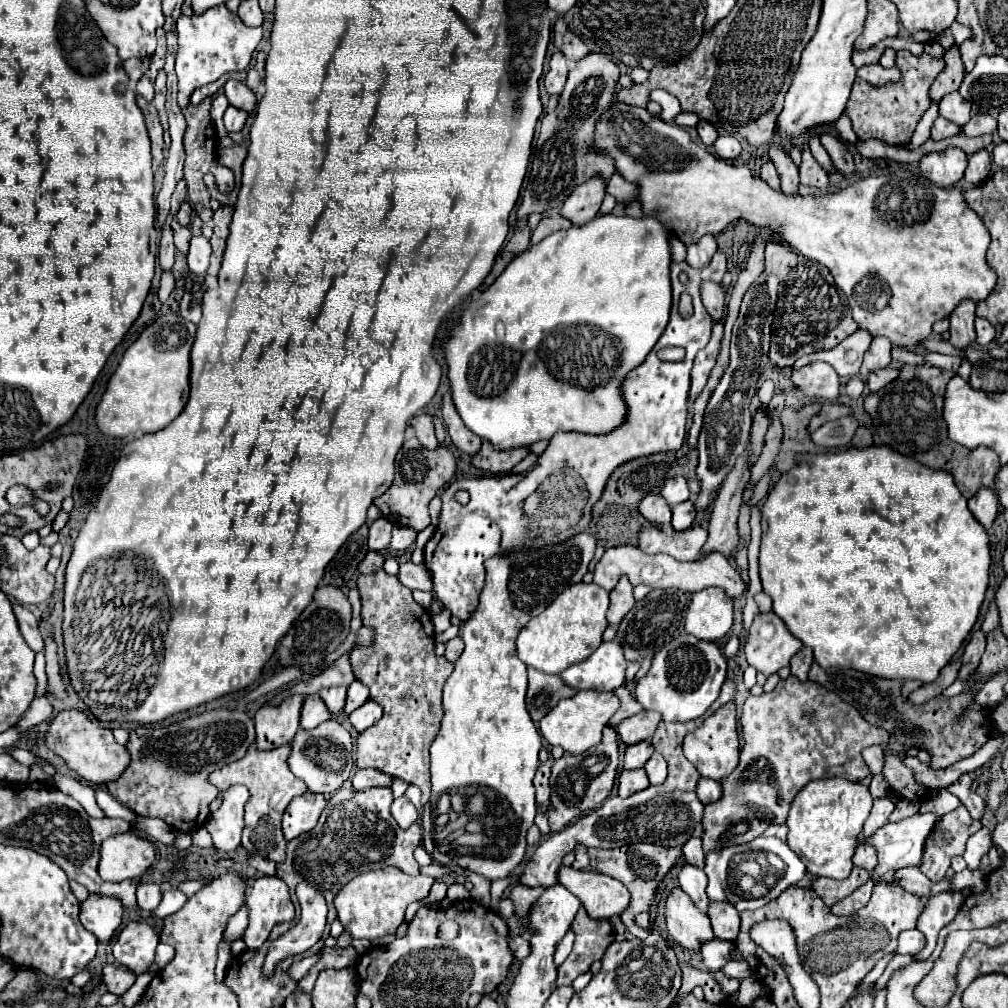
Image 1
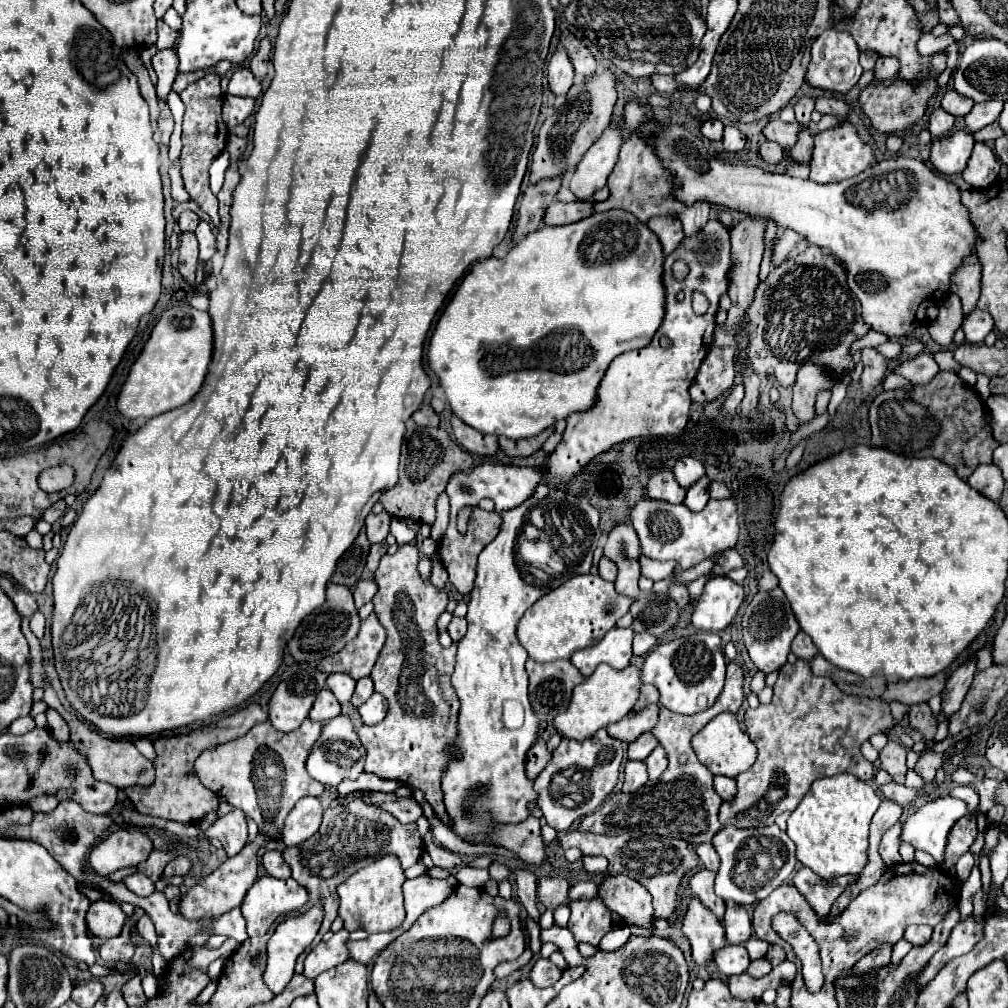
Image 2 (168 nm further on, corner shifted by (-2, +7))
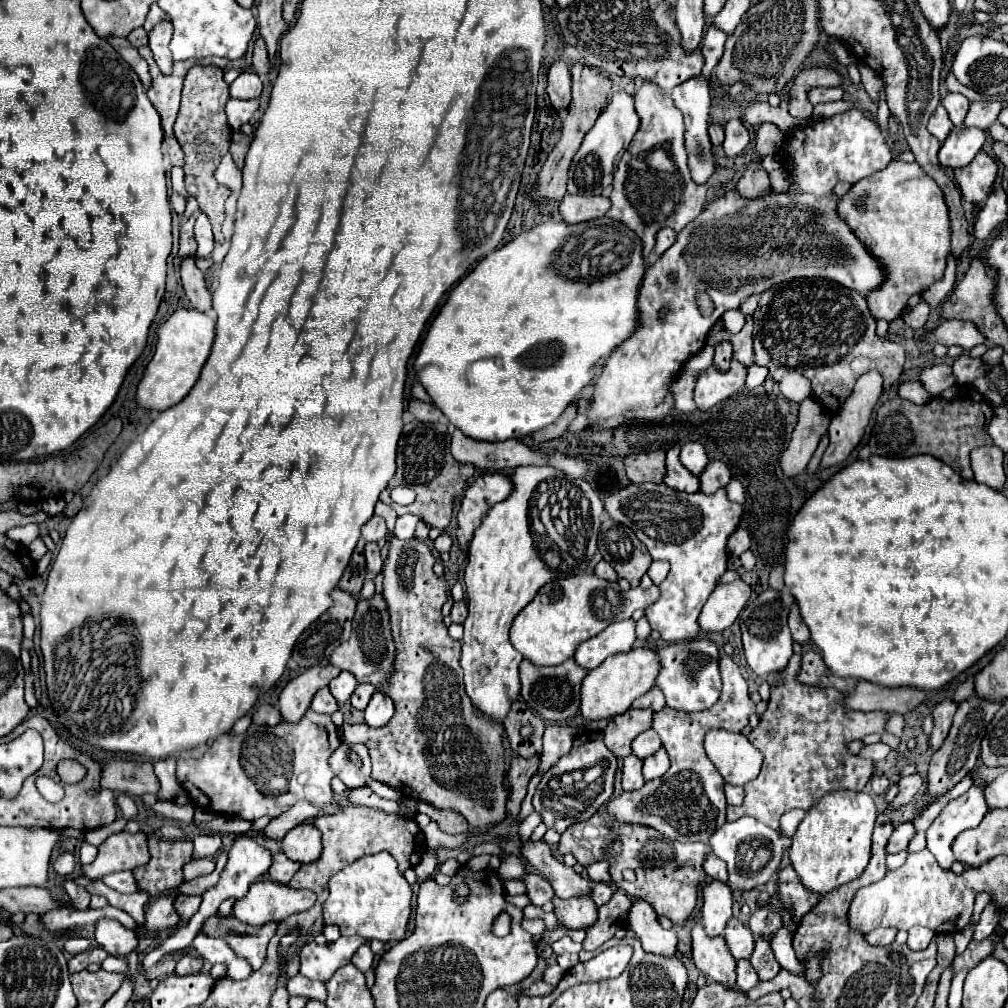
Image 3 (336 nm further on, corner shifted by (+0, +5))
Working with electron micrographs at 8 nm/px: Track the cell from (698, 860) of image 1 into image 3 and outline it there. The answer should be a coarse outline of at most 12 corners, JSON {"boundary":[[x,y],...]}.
{"boundary":[[707,854],[703,870],[709,878],[727,882],[727,866]]}

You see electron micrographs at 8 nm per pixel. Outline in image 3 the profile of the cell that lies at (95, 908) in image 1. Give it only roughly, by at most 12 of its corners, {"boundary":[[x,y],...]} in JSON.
{"boundary":[[117,920],[95,924],[95,942],[111,956],[135,950],[137,936]]}

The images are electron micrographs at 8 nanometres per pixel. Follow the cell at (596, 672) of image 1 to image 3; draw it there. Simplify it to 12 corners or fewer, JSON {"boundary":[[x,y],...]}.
{"boundary":[[635,622],[607,626],[583,642],[575,662],[597,668],[613,654],[627,654],[635,642]]}

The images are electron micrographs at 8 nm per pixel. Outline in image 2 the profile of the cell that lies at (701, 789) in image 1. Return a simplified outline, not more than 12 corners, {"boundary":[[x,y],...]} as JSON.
{"boundary":[[715,776],[715,790],[723,800],[737,794],[733,778]]}

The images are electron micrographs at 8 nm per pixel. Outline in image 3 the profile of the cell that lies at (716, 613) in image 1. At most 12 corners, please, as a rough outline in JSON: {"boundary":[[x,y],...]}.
{"boundary":[[719,584],[699,616],[701,630],[723,632],[741,614],[751,588]]}

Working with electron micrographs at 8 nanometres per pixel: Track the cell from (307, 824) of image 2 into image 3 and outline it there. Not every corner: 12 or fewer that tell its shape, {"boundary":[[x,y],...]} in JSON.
{"boundary":[[311,822],[283,838],[283,852],[295,862],[315,862],[321,834]]}

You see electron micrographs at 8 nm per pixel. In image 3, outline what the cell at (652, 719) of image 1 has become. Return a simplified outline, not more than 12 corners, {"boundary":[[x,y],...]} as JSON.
{"boundary":[[629,708],[603,730],[607,748],[625,758],[653,724],[653,710]]}

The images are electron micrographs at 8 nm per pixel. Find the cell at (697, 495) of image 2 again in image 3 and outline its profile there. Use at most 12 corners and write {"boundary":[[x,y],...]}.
{"boundary":[[709,462],[699,490],[715,494],[731,480],[723,462]]}

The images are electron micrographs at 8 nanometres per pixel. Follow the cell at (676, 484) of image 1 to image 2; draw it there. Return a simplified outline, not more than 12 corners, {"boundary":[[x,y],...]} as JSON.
{"boundary":[[683,456],[673,466],[683,488],[705,474],[705,466],[693,456]]}

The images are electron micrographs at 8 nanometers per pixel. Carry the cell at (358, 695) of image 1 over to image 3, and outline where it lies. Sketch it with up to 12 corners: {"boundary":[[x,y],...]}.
{"boundary":[[359,684],[351,696],[357,710],[365,710],[375,692],[373,684]]}

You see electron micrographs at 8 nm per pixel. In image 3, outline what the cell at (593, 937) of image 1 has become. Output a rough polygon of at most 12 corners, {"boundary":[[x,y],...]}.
{"boundary":[[617,890],[599,906],[583,948],[597,950],[625,928],[631,898]]}

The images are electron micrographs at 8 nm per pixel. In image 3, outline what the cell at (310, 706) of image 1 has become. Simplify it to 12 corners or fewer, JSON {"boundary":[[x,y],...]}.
{"boundary":[[321,688],[311,710],[317,714],[337,712],[337,700],[329,688]]}

